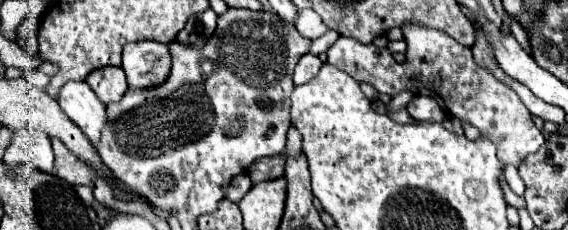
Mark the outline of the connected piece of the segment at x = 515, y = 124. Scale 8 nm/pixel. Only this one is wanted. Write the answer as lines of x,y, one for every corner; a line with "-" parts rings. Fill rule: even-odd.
412,22
405,23
402,31
408,44
405,64
397,64
387,48
377,48
375,44
363,46
361,42
345,36
341,36
327,50
327,62
345,70
357,82
369,82
379,92
385,92
389,96
395,96
399,90
417,90
419,84
421,90
429,88
431,92
437,92
437,100
443,110
491,136
491,140
497,144
499,158
505,164
519,166
525,156
537,152
545,144
541,130
537,130
531,122
531,114
519,100
519,96
509,86
495,80
489,70
481,68
473,60
471,48
461,46
443,30
425,28

